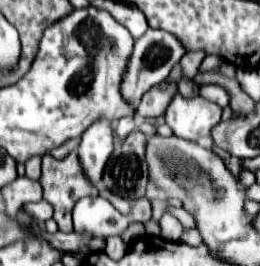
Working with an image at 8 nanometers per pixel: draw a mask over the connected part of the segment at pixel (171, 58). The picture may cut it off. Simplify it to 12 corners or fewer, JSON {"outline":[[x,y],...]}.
{"outline":[[148,29],[134,45],[122,95],[138,105],[186,51]]}

